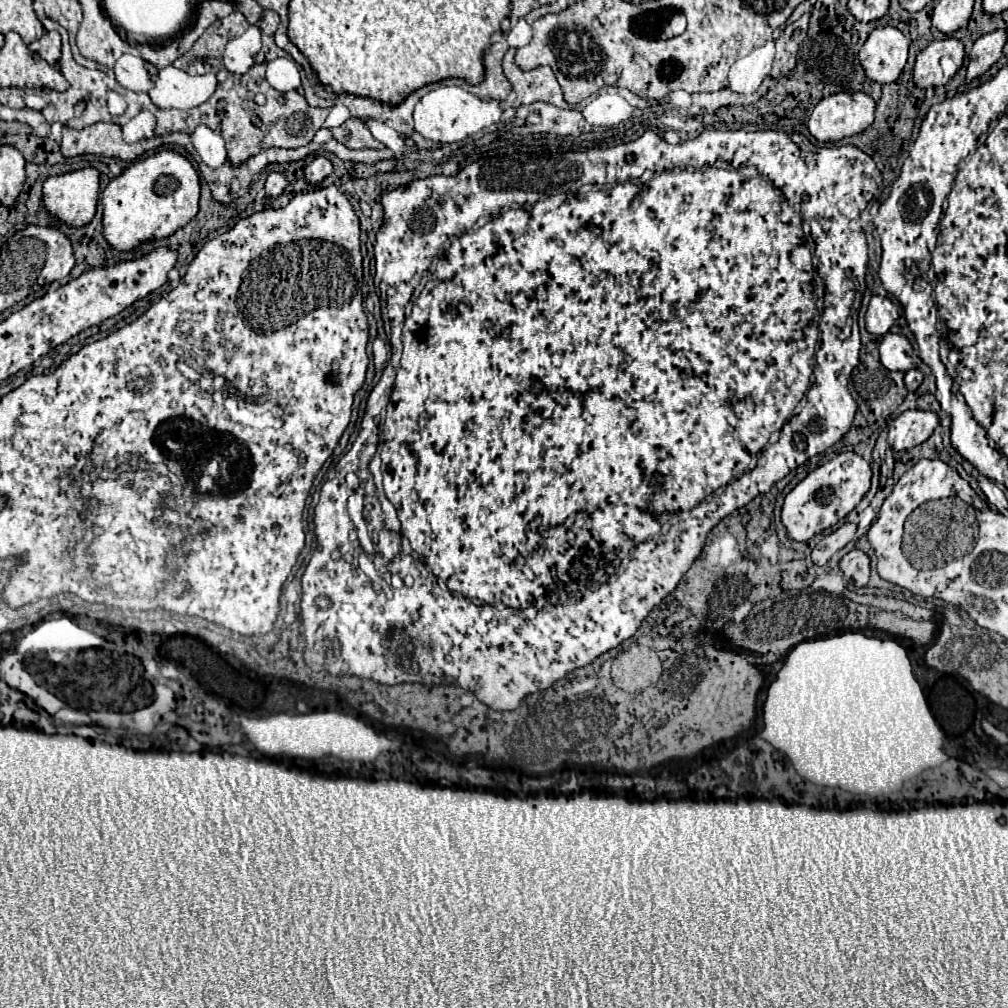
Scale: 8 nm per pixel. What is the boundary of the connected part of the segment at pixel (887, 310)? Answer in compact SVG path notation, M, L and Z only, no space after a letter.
M873 296L869 302L869 310L865 314L867 332L875 336L883 336L889 332L893 322L899 316L899 308L887 296Z

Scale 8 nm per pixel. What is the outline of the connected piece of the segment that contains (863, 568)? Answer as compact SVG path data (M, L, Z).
M851 550L847 552L841 562L839 562L839 570L843 572L843 576L853 582L857 588L865 586L869 580L869 558L865 552L861 550Z

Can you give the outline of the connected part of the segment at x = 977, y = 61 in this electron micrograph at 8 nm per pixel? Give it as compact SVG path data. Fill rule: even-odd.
M995 30L991 34L981 36L975 44L973 50L969 52L969 66L967 66L967 82L973 82L975 78L983 76L999 58L1003 44L1007 40L1007 32Z

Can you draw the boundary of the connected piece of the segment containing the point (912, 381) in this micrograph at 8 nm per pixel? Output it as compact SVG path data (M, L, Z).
M913 368L907 372L905 372L904 383L907 390L917 390L920 384L923 382L923 374L917 370L917 368Z

